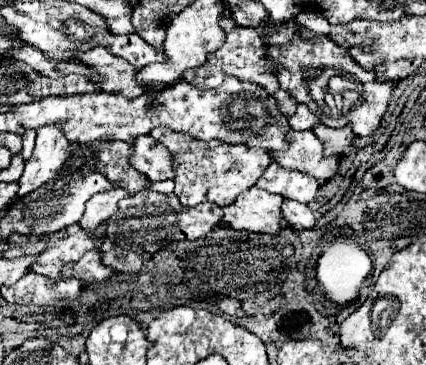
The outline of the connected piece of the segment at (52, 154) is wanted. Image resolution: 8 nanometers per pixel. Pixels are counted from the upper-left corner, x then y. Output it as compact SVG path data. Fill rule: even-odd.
M56 124L38 128L34 154L26 162L24 174L18 180L20 188L18 188L16 196L24 198L30 192L34 192L36 188L44 186L46 182L52 182L58 176L62 164L66 162L66 156L70 156L74 146L76 144L66 140L66 136L62 134L62 130Z

